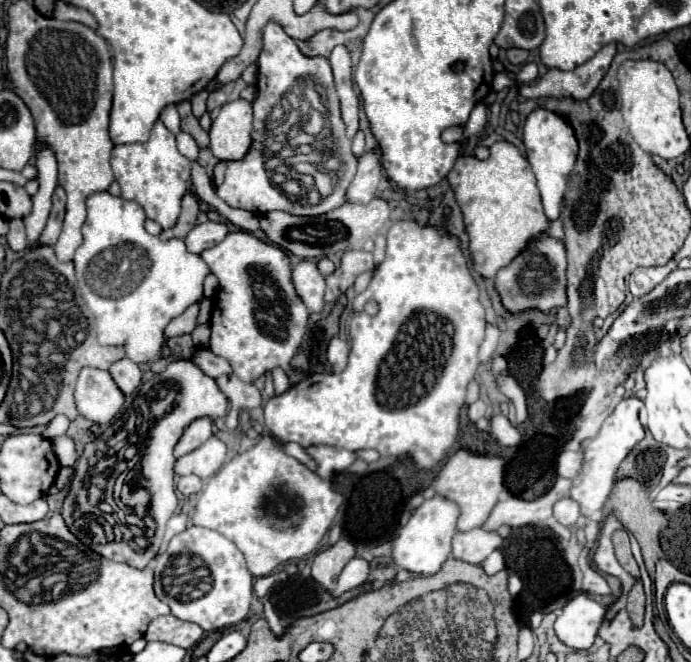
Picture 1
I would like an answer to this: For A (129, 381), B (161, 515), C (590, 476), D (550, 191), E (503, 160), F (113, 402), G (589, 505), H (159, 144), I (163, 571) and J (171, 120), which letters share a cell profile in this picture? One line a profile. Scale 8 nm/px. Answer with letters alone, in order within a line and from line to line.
A
B
C G
D
E
F
H
I
J

